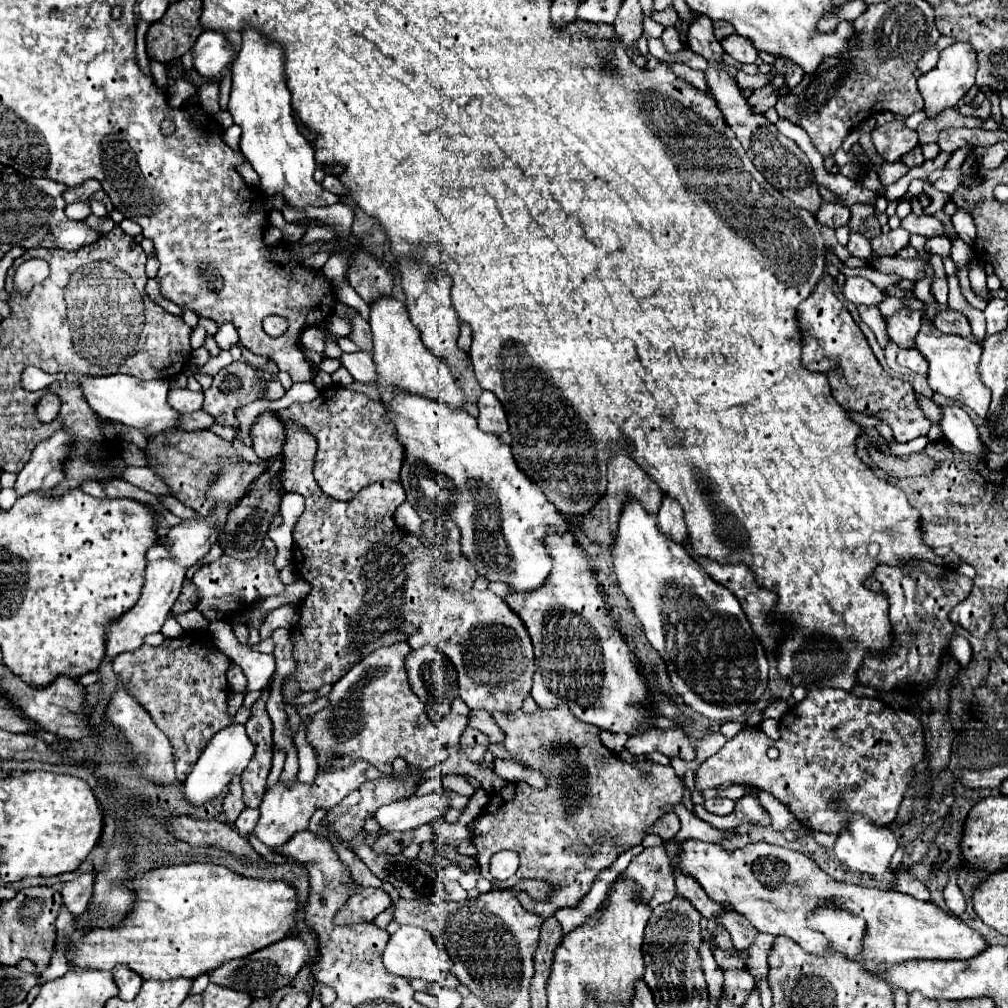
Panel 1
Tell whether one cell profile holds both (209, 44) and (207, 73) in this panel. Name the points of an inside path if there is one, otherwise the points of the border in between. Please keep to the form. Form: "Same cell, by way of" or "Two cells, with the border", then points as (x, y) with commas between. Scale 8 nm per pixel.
Same cell, by way of (203, 59)

